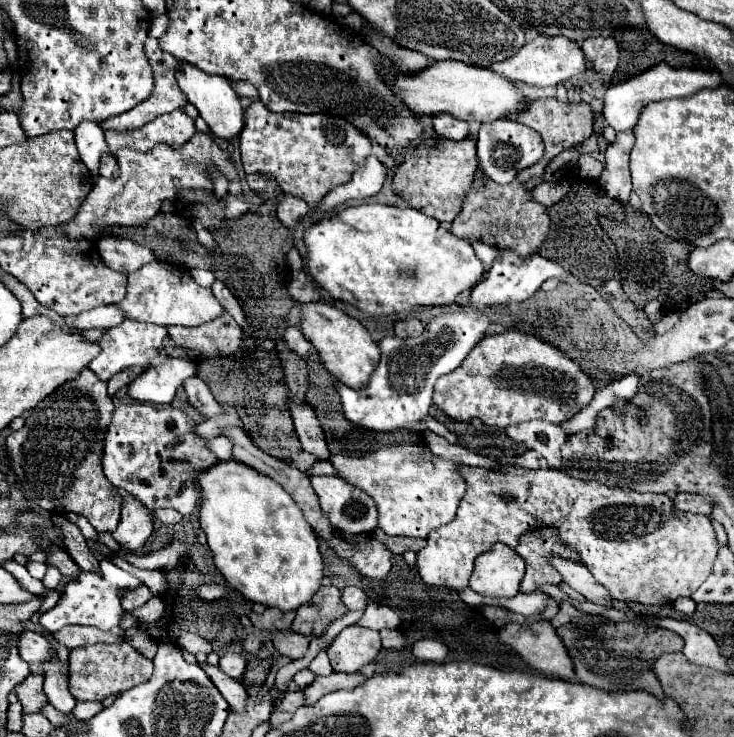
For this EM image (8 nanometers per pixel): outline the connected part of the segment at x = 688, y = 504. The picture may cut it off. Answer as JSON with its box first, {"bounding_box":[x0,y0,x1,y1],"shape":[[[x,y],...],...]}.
{"bounding_box":[673,493,711,515],"shape":[[[679,493],[673,499],[673,505],[681,511],[689,511],[689,513],[701,513],[701,515],[709,515],[711,513],[711,503],[707,503],[701,495],[691,495],[691,493]]]}

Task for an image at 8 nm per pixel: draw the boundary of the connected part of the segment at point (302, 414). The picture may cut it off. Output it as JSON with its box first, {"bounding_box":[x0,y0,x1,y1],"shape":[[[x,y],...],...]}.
{"bounding_box":[287,397,329,459],"shape":[[[287,397],[287,405],[295,423],[295,433],[301,441],[303,451],[309,451],[313,455],[317,455],[319,459],[329,459],[329,449],[325,443],[325,433],[317,421],[317,415],[313,413],[313,409],[309,409],[309,405],[301,403],[301,401],[293,401]]]}

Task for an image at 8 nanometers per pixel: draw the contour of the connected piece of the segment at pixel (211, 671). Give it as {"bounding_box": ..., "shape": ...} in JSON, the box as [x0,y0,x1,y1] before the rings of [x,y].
{"bounding_box":[201,663,245,711],"shape":[[[203,663],[201,665],[203,669],[205,669],[205,673],[209,675],[209,679],[217,685],[217,689],[221,691],[221,695],[225,697],[225,701],[229,703],[229,707],[231,709],[235,709],[235,711],[243,711],[245,709],[245,689],[243,689],[243,685],[239,683],[239,681],[235,681],[235,679],[231,679],[231,677],[227,677],[219,667],[211,667],[211,665],[207,665],[207,663]]]}

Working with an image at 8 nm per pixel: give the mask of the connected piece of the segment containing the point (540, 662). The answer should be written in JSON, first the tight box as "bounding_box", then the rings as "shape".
{"bounding_box":[499,619,575,681],"shape":[[[539,619],[539,621],[531,621],[531,623],[507,623],[499,631],[499,639],[503,643],[507,643],[515,653],[519,653],[533,669],[559,677],[559,679],[565,679],[565,681],[575,681],[573,661],[563,645],[563,641],[557,637],[553,625],[547,619]]]}

